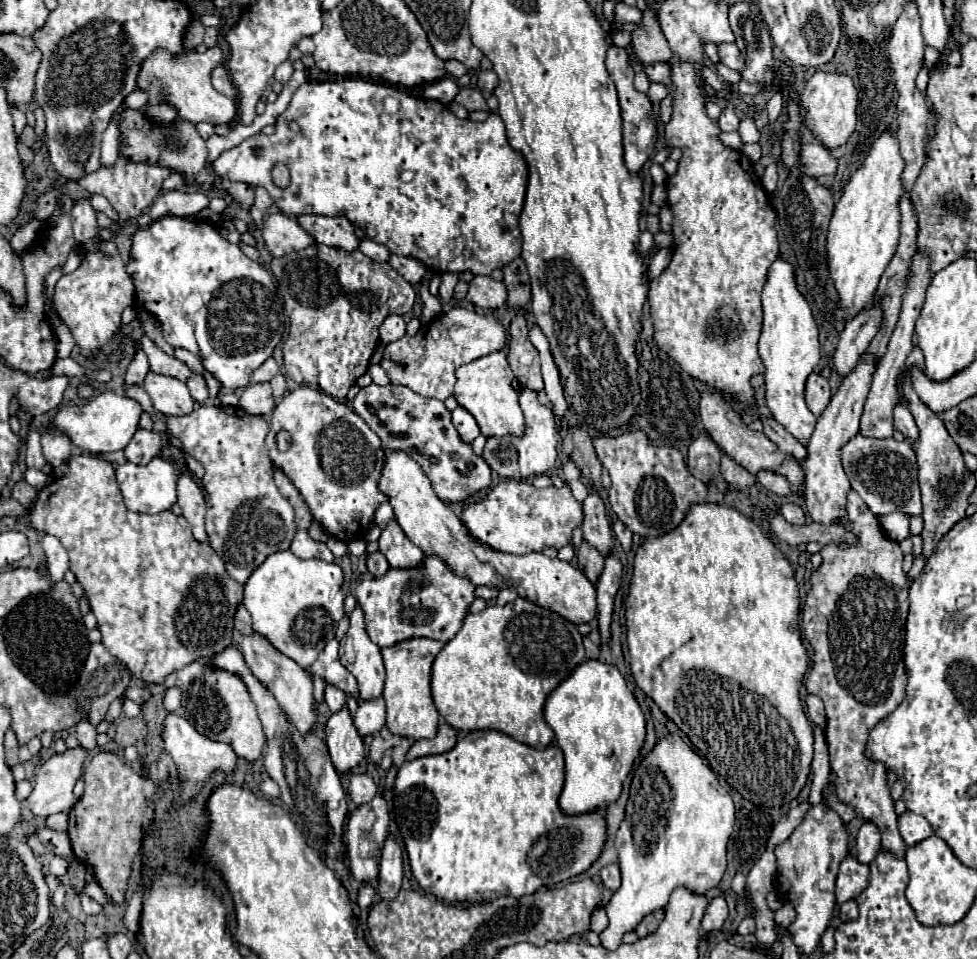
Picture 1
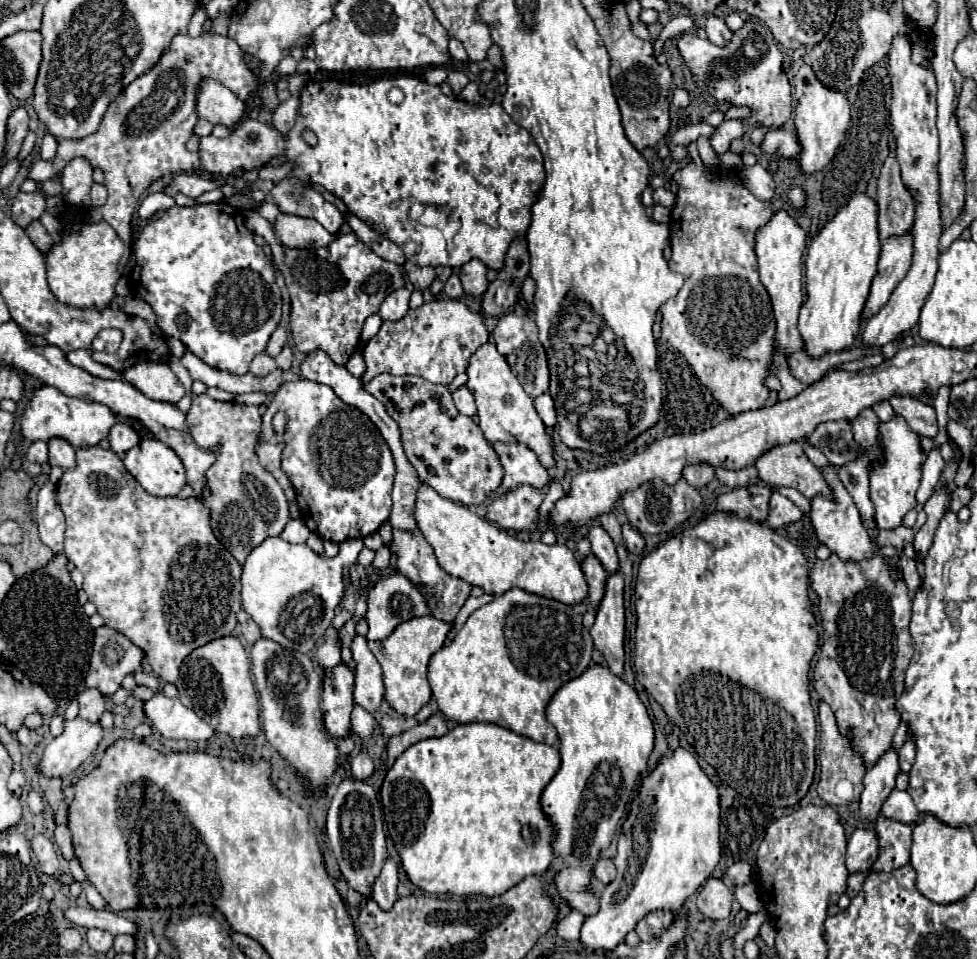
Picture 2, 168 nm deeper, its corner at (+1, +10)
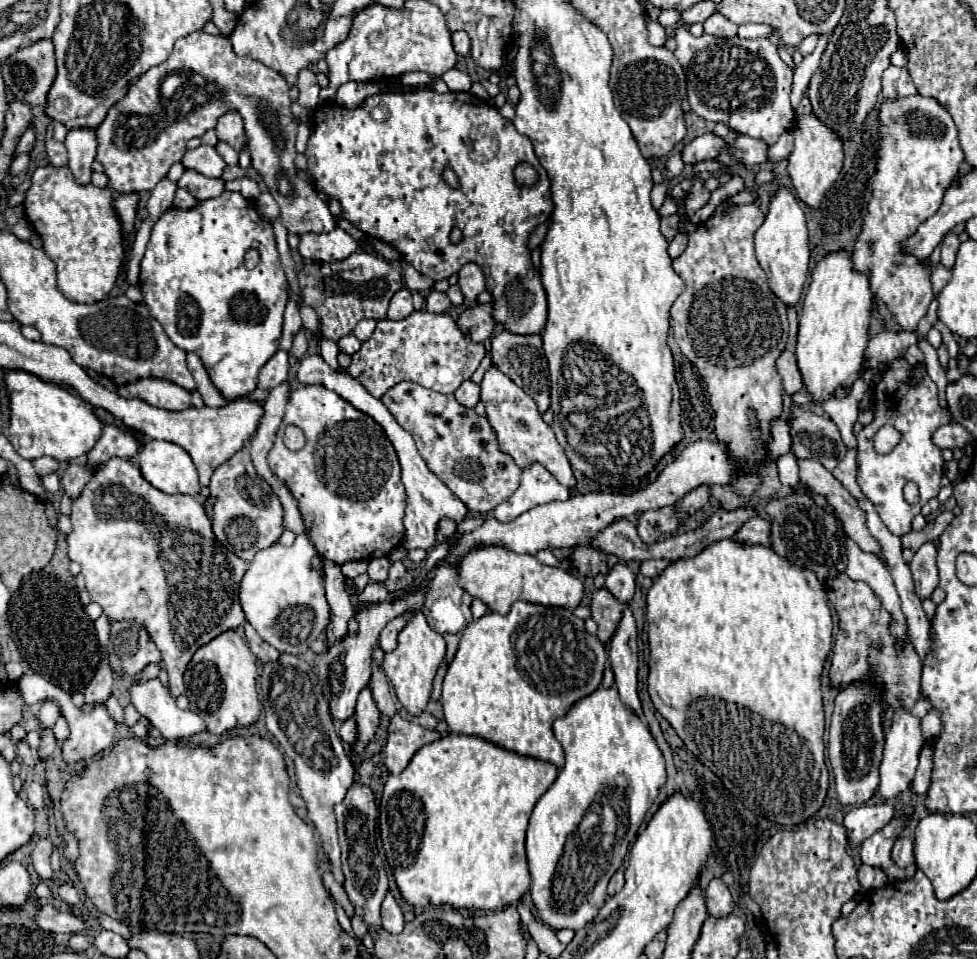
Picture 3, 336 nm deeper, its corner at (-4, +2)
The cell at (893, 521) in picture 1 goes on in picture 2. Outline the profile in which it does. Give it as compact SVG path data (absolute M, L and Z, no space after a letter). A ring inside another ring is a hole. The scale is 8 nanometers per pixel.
M894 415L890 421L880 423L880 447L882 447L882 459L872 463L870 471L870 499L876 509L876 525L880 529L896 529L902 525L904 515L916 507L916 489L920 485L922 477L922 463L926 461L926 453L920 445L920 435L914 433L908 423Z

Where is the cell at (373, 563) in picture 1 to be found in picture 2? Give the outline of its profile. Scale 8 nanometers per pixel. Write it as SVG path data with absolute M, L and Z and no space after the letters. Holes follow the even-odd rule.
M382 545L378 551L376 551L376 557L374 557L374 563L372 563L376 569L388 569L390 567L390 549L386 545Z

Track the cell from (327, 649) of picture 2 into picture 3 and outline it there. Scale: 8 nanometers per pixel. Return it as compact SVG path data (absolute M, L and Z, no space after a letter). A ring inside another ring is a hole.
M323 559L321 569L323 569L323 579L325 579L327 601L333 609L331 631L333 631L333 637L337 641L337 639L343 639L347 635L347 621L355 615L353 591L349 591L349 579L343 575L343 571L337 563Z

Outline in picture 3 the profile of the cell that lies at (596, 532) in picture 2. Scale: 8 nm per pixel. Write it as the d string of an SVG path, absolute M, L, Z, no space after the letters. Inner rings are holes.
M615 563L605 577L605 589L611 591L621 603L629 603L635 591L635 575L623 563Z

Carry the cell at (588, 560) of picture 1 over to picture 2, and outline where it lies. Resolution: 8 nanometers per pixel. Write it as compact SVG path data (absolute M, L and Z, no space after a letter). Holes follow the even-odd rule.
M590 555L582 563L582 571L588 581L588 599L590 599L592 607L598 609L598 603L604 597L604 583L608 579L608 573L604 571L604 567L600 567L600 561L594 555Z

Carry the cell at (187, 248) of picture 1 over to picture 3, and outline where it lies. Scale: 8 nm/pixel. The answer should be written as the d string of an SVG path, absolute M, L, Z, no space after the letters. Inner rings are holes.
M223 191L219 197L215 199L207 199L207 201L201 201L199 207L193 207L193 209L169 209L165 211L157 223L153 225L153 231L151 231L151 239L149 239L149 245L147 245L147 251L145 251L145 257L141 261L141 277L139 277L139 289L143 293L143 301L147 303L147 309L149 313L163 325L165 333L169 335L169 339L183 351L193 351L201 357L213 385L229 399L237 399L237 397L243 397L247 393L251 393L255 387L257 387L257 371L267 363L267 359L279 349L279 337L281 337L281 325L283 325L283 311L285 311L285 303L287 303L287 279L285 279L285 273L283 273L283 267L279 263L279 253L277 253L277 247L275 247L275 237L273 237L273 229L271 229L271 223L261 219L253 207L251 201L243 199L239 193L231 193L231 191ZM251 247L257 247L259 249L259 255L261 255L261 261L255 269L247 269L243 265L243 257L245 257L245 251L249 251ZM177 293L183 293L183 295L191 295L193 303L197 305L197 309L201 309L201 315L191 315L187 311L187 307L181 307L177 299L181 297L175 297Z

